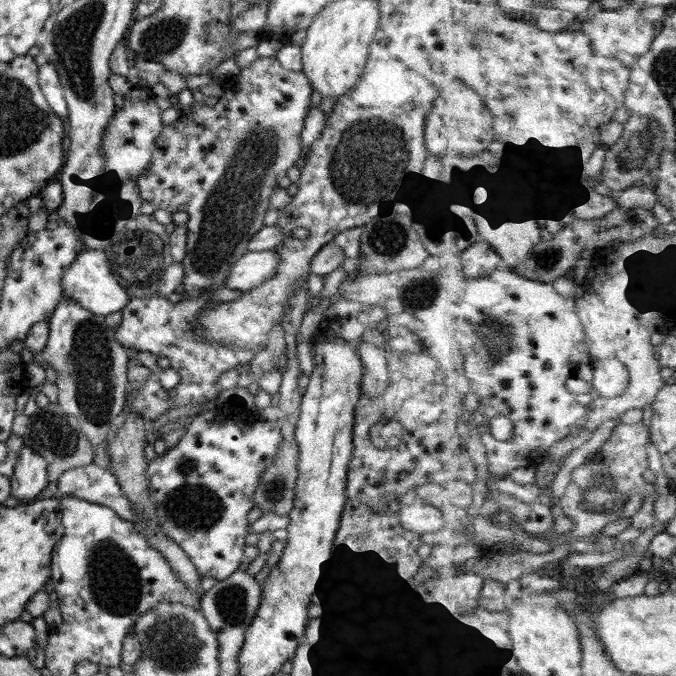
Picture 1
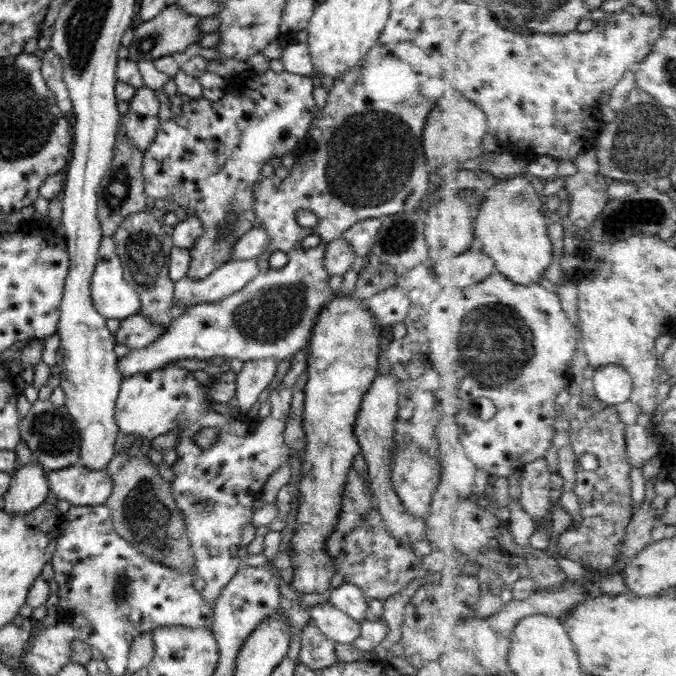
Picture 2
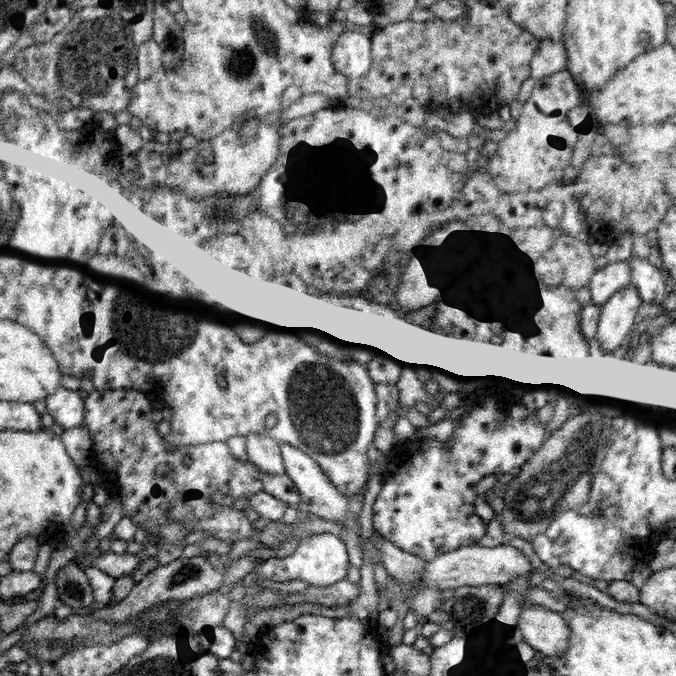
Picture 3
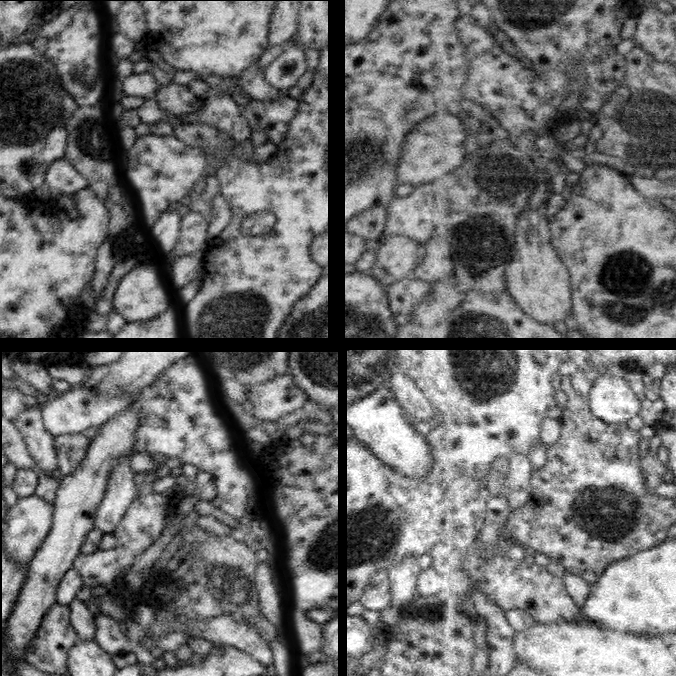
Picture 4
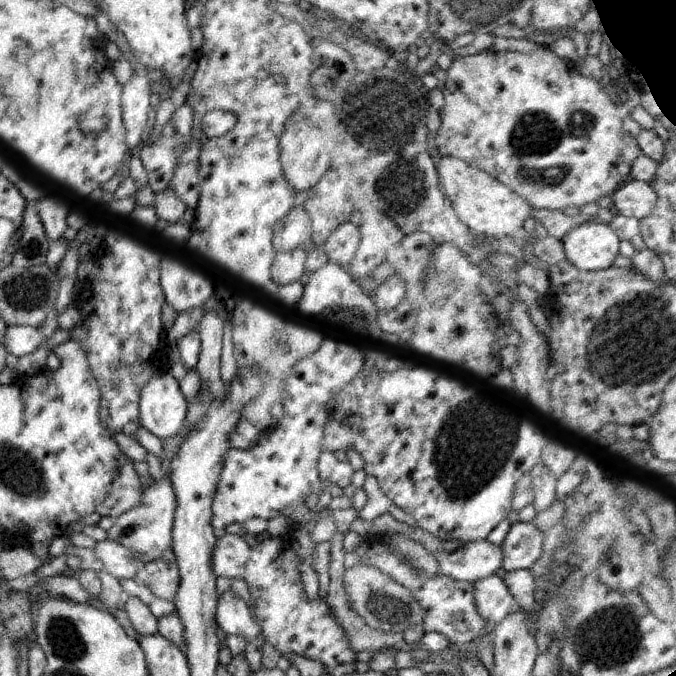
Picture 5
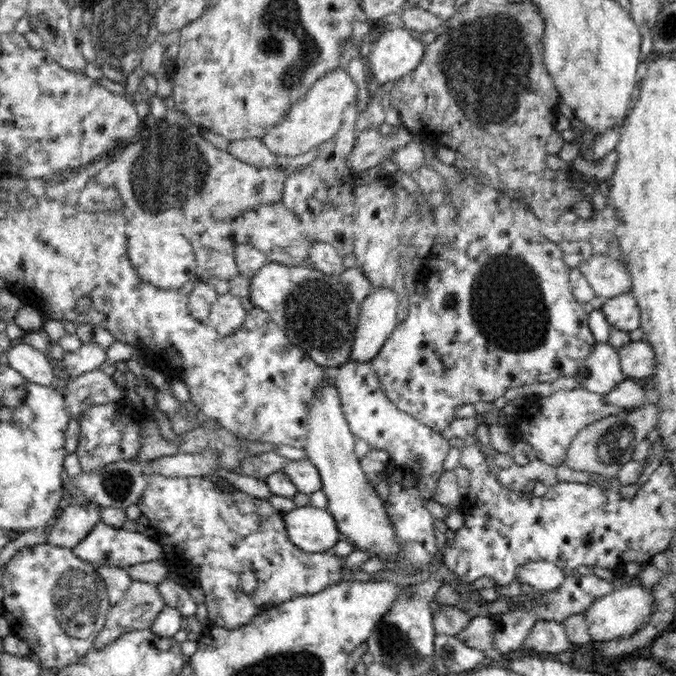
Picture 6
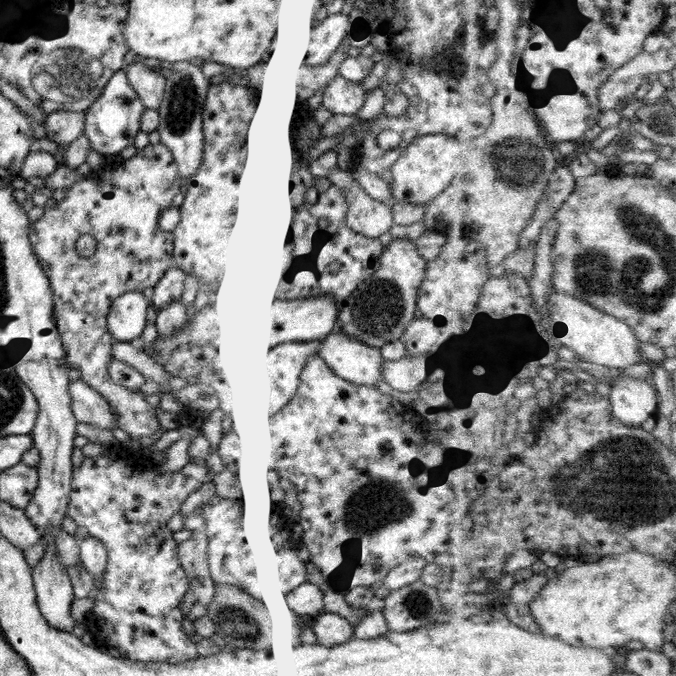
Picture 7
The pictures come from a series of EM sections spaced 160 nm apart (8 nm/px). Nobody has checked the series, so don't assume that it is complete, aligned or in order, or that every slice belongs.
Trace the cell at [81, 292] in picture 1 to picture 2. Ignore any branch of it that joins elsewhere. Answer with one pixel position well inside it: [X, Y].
[113, 299]

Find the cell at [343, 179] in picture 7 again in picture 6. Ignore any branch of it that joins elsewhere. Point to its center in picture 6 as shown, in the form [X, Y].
[227, 317]

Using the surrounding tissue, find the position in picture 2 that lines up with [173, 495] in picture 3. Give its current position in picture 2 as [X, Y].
[207, 156]

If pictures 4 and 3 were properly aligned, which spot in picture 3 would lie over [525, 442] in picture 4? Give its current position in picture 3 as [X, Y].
[404, 141]

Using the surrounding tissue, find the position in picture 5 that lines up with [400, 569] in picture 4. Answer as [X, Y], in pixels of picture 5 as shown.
[525, 457]

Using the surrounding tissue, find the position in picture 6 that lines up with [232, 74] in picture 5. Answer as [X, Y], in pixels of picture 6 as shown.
[56, 276]

